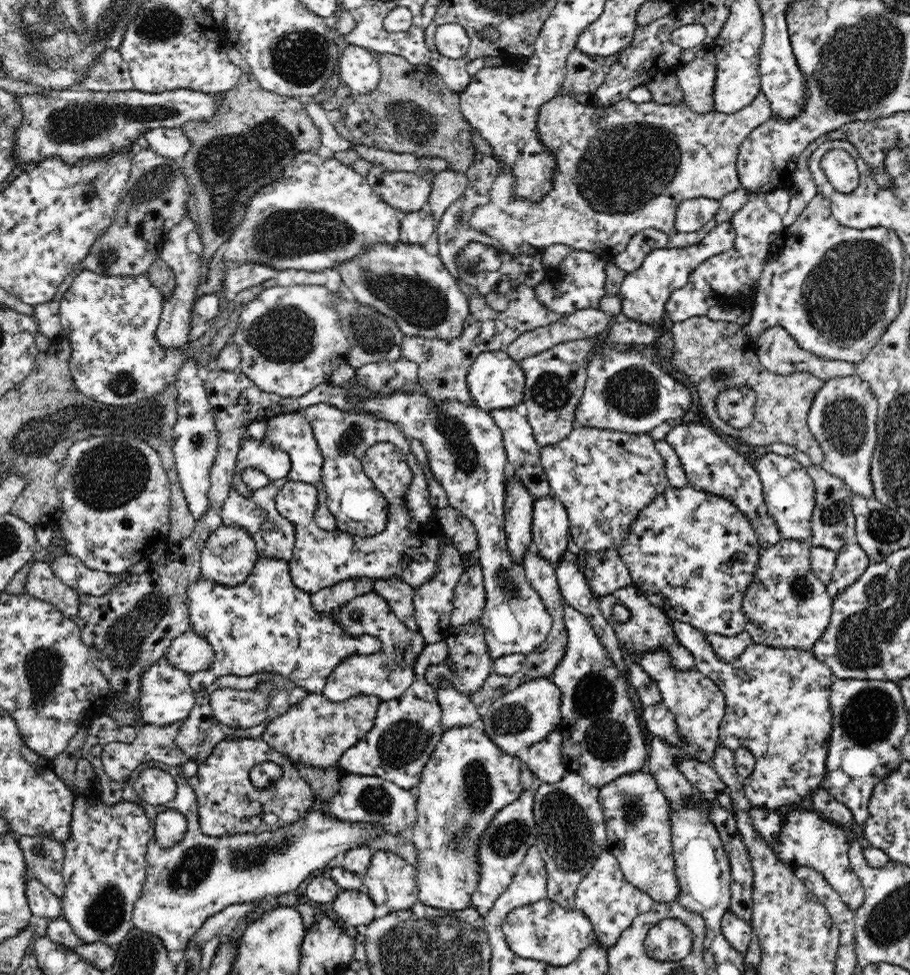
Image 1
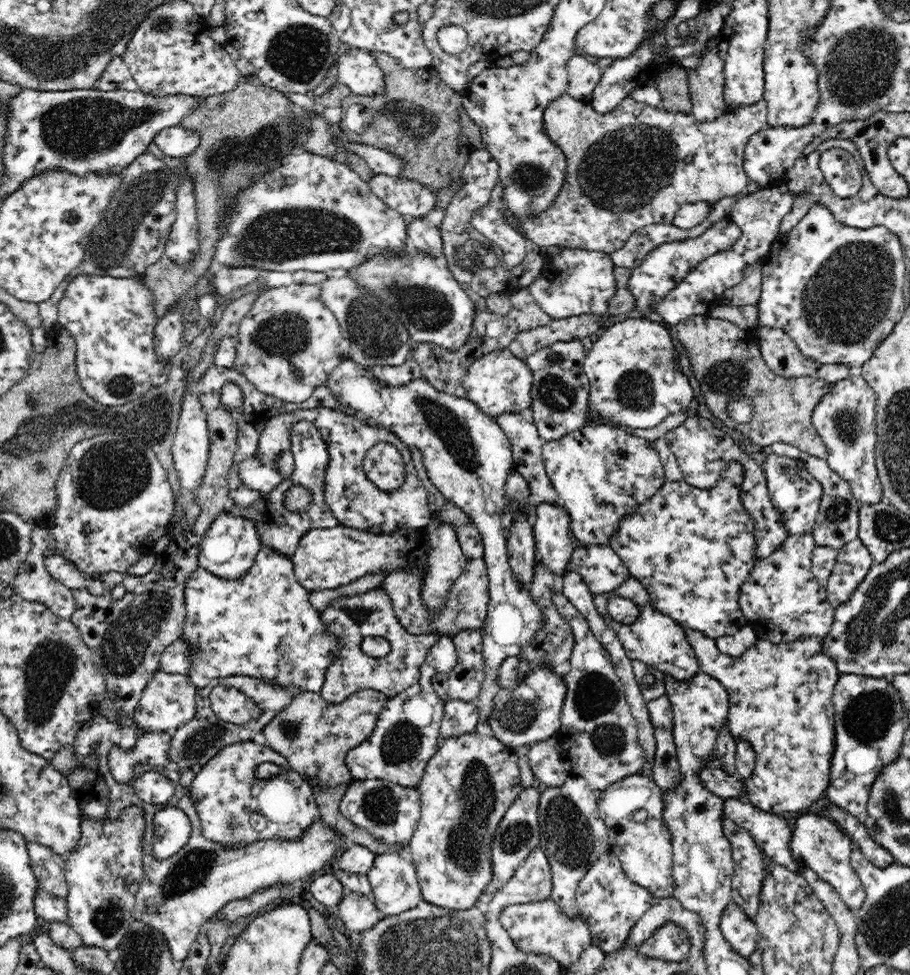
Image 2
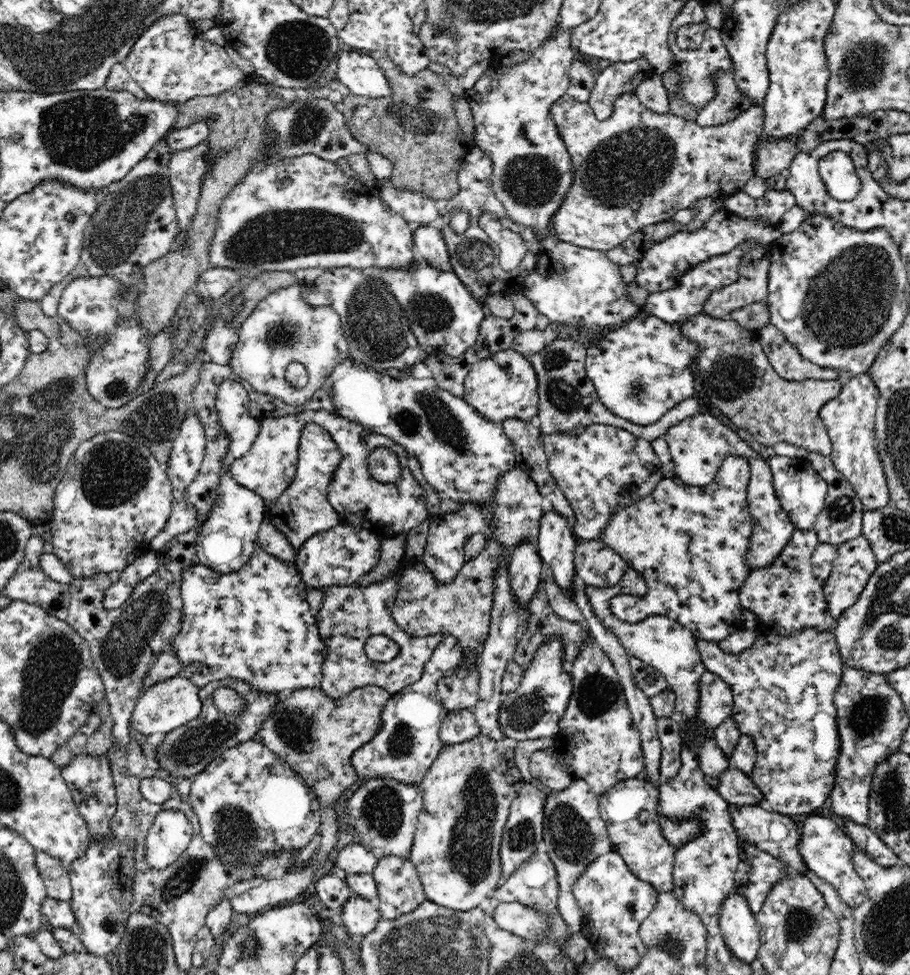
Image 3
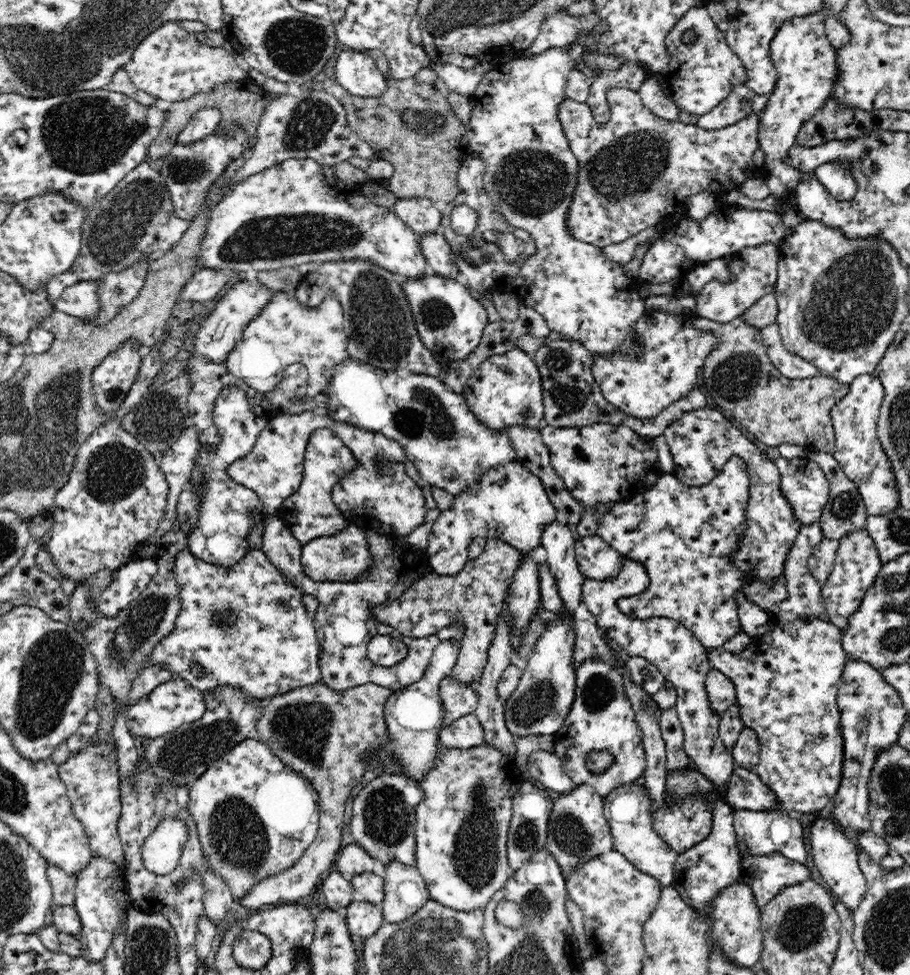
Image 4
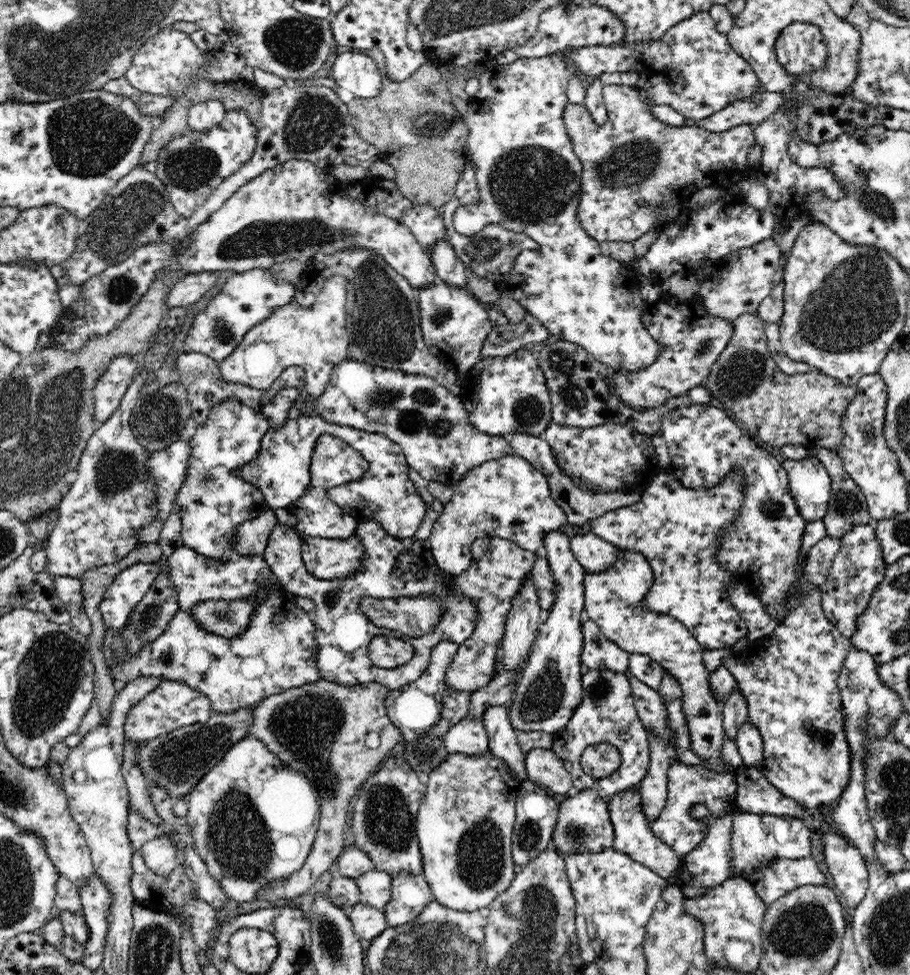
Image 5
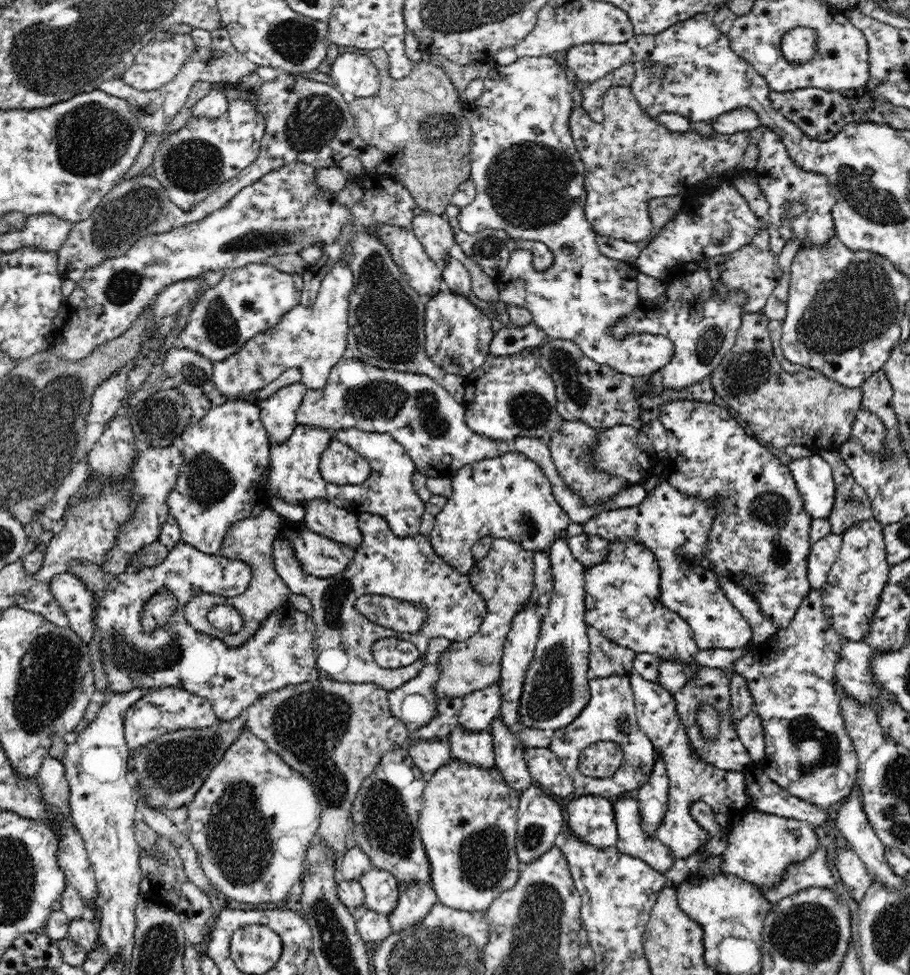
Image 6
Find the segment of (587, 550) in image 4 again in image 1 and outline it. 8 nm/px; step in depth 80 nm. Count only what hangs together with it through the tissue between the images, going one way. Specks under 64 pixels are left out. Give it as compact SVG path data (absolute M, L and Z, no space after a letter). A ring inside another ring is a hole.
M571 548L566 550L565 558L578 563L596 597L633 584L626 563L617 550L581 553Z

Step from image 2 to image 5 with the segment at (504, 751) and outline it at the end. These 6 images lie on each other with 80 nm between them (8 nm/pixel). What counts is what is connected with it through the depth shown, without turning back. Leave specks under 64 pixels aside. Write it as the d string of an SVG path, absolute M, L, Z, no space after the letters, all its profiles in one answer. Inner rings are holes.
M490 749L477 755L449 753L428 774L425 798L418 810L415 824L423 875L436 901L455 911L474 912L484 909L513 881L512 833L516 820L516 798L521 782L510 773L510 767Z

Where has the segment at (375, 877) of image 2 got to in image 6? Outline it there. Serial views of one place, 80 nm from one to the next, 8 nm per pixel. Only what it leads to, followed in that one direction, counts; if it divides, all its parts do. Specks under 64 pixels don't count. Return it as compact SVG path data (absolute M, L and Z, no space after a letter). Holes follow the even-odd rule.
M399 882L398 902L393 908L394 912L388 915L392 930L400 932L420 924L430 914L433 904L438 902L431 883Z

